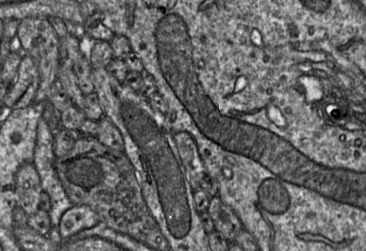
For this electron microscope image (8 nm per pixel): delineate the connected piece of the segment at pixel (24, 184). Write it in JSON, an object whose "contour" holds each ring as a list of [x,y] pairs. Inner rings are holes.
{"contour":[[[23,164],[16,173],[17,206],[31,216],[39,210],[40,196],[43,192],[40,176],[33,164]]]}

